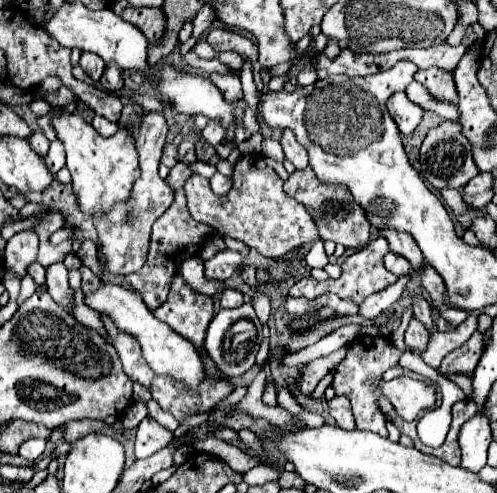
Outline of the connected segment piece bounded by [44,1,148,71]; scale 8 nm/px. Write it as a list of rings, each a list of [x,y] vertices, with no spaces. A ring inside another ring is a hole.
[[[64,3],[46,23],[44,29],[52,39],[56,39],[62,47],[92,51],[104,59],[104,63],[116,63],[120,69],[142,69],[146,71],[146,57],[148,57],[148,39],[136,25],[126,23],[120,15],[112,9],[104,11],[90,11],[80,3]]]

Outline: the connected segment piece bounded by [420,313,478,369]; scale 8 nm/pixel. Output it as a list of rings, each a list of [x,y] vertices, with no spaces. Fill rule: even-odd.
[[[470,313],[468,319],[464,323],[460,323],[454,331],[450,333],[436,333],[432,331],[430,335],[430,341],[428,341],[428,349],[424,349],[424,353],[420,353],[422,361],[428,363],[430,367],[438,369],[440,367],[440,361],[450,353],[454,351],[456,347],[460,347],[464,341],[468,341],[468,337],[476,331],[478,327],[478,315]]]

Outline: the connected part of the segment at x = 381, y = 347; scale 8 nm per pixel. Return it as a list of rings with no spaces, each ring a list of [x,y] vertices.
[[[358,337],[348,345],[348,355],[340,365],[336,365],[336,377],[332,381],[332,387],[336,389],[336,395],[346,395],[350,397],[352,403],[352,413],[356,419],[356,429],[372,431],[380,437],[388,437],[386,431],[386,419],[376,403],[378,393],[374,391],[376,379],[382,377],[384,371],[394,367],[398,363],[398,357],[402,355],[400,349],[396,349],[386,337]]]

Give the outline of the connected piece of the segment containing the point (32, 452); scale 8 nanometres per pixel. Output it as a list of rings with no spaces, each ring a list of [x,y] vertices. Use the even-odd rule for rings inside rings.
[[[30,439],[30,441],[22,443],[22,445],[24,447],[20,447],[20,457],[28,459],[28,461],[36,461],[44,453],[46,441],[42,441],[42,439]]]

